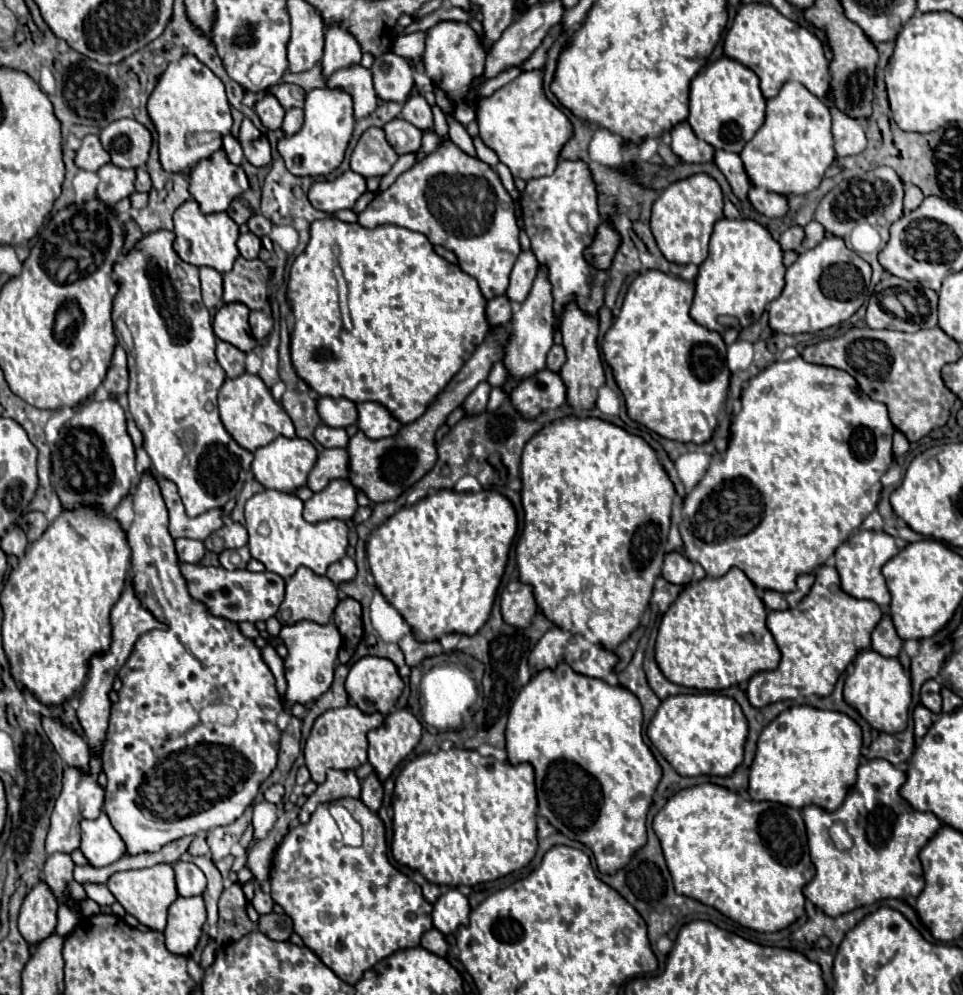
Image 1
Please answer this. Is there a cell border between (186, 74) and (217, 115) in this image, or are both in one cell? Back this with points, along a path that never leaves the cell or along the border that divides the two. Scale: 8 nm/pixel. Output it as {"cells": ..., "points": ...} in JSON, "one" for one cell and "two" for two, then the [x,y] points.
{"cells":"one","points":[[211,106],[215,116]]}

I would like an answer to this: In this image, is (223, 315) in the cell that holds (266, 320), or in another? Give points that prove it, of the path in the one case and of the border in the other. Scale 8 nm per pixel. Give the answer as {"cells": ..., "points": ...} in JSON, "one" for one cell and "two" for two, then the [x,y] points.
{"cells":"two","points":[[251,310],[249,314],[250,331],[251,334],[254,336],[254,339],[256,339],[256,341],[259,344]]}

